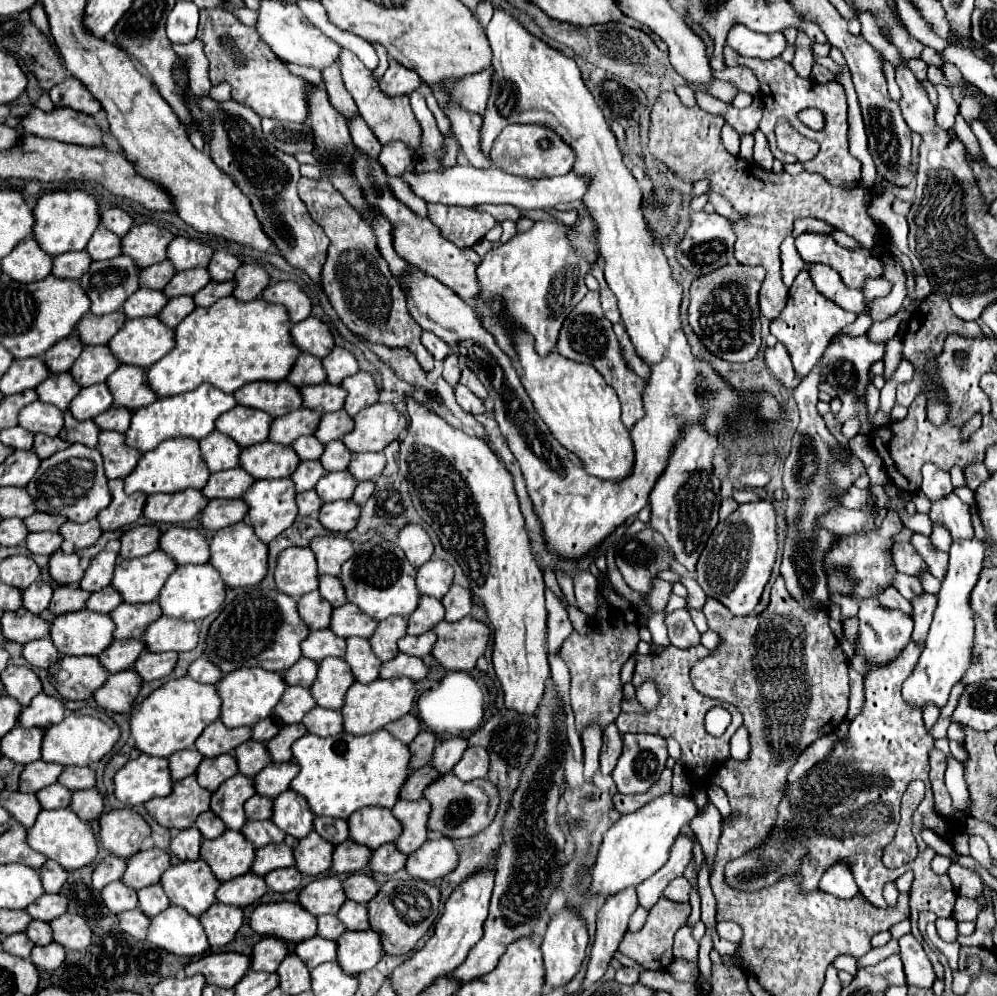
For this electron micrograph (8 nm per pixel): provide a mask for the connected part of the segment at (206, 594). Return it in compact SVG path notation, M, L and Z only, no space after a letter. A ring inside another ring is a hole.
M185 564L185 566L179 566L175 574L171 574L171 578L167 580L167 586L163 586L159 594L159 604L165 616L183 618L183 620L203 620L223 604L225 590L227 586L221 574L211 564L201 564L201 566Z

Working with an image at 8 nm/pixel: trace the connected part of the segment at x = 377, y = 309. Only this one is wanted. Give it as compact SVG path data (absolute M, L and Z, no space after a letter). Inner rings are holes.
M327 176L319 180L301 178L299 198L305 202L309 214L313 210L313 222L317 222L329 236L329 252L321 270L321 286L329 296L335 312L343 324L359 338L381 344L387 348L407 348L419 360L423 370L433 368L433 356L421 344L421 326L407 314L405 294L401 284L391 274L387 262L377 250L375 234L371 226L353 210L353 206L335 190Z

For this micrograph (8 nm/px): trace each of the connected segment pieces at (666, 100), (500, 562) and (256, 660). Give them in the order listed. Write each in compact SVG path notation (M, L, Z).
M661 92L651 108L647 146L651 156L663 162L681 180L689 184L709 180L709 188L725 196L731 202L733 210L743 216L743 220L733 222L733 232L736 235L734 257L739 264L763 266L767 270L759 292L759 306L761 314L767 320L773 320L787 304L787 288L783 286L779 274L779 246L787 236L791 236L793 222L797 218L819 218L855 238L863 248L879 244L879 228L867 214L867 198L861 188L835 188L827 184L819 174L809 172L803 172L799 176L791 176L787 172L767 172L755 162L733 156L723 148L723 124L723 116L707 114L699 108L689 108L679 102L675 92Z
M407 400L409 428L401 440L399 470L409 482L409 494L419 516L431 524L445 550L449 550L461 564L469 586L477 598L483 600L489 620L495 630L493 666L505 694L505 706L519 710L521 714L533 714L543 698L545 680L549 678L547 662L547 608L545 608L545 582L537 568L529 538L525 532L523 514L513 488L513 476L501 464L497 454L477 436L469 436L463 430L453 428L435 412L423 408L417 400Z
M263 586L243 588L211 624L207 636L207 658L225 674L241 666L261 666L265 670L285 672L301 658L301 642L309 632L311 630L301 620L297 602L291 596Z

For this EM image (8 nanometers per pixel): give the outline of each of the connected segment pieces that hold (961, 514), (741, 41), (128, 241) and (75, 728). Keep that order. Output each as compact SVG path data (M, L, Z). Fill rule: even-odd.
M949 494L947 498L933 502L929 518L933 524L947 528L953 540L969 540L975 536L969 506L961 502L957 494Z
M737 24L727 34L727 46L747 58L771 60L785 50L785 36L781 32L759 34L749 30L747 26Z
M155 224L133 226L121 242L123 254L135 258L135 264L139 268L147 268L167 258L167 246L173 238L175 236L169 230L159 228Z
M67 714L63 722L47 728L43 738L43 760L57 762L63 766L89 766L93 762L99 762L105 754L109 754L119 736L121 730L115 722L107 722L97 716Z

